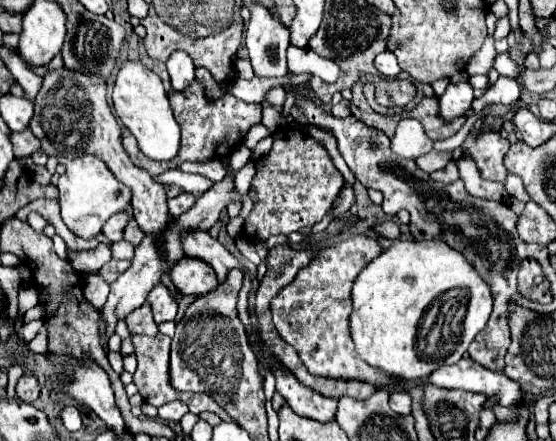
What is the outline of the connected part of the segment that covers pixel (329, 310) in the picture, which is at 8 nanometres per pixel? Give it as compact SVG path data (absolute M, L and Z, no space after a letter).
M349 234L335 246L327 246L315 252L311 262L301 268L291 284L287 284L271 300L273 324L279 336L291 344L307 370L313 376L335 378L335 380L361 380L369 382L375 388L395 386L397 376L387 376L379 368L371 368L355 350L349 332L349 314L351 314L351 286L357 274L383 252L381 244L375 238L365 234Z

